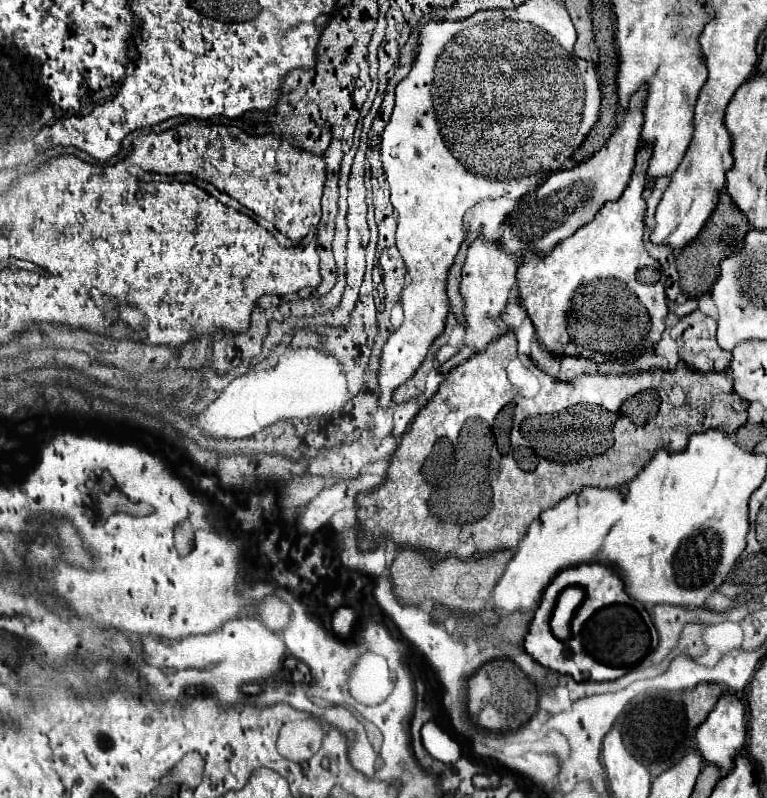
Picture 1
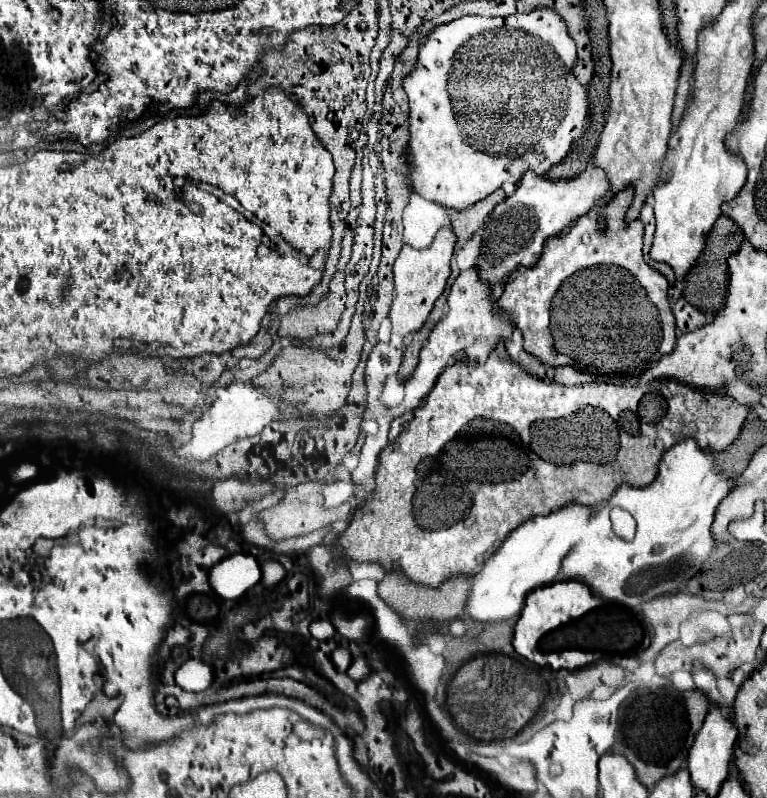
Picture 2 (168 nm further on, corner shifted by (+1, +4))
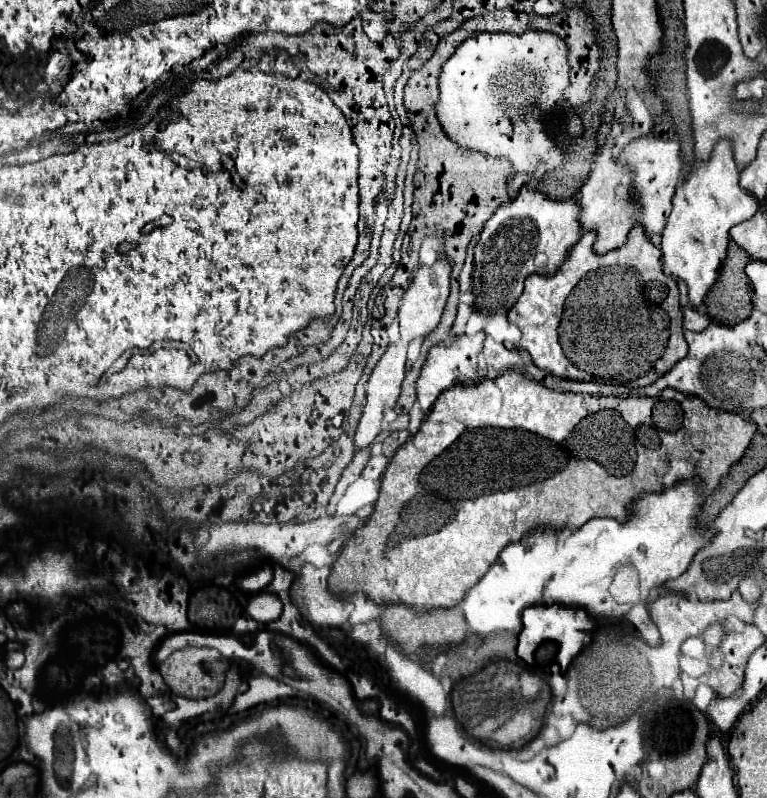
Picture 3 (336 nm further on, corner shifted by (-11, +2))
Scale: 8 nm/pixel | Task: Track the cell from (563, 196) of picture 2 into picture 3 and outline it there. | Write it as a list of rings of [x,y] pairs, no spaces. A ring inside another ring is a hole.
[[[522,187],[518,195],[502,205],[484,225],[476,249],[472,271],[474,309],[484,313],[508,313],[518,301],[528,275],[552,275],[566,259],[570,247],[580,239],[580,205],[574,199],[552,201],[538,191]],[[544,253],[546,263],[536,265],[536,255]]]

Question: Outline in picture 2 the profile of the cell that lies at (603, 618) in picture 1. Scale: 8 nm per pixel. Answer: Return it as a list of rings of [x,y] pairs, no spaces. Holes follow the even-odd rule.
[[[568,579],[528,593],[514,629],[514,649],[540,667],[582,669],[600,659],[634,655],[644,637],[640,619],[628,607],[598,597],[582,581]]]

